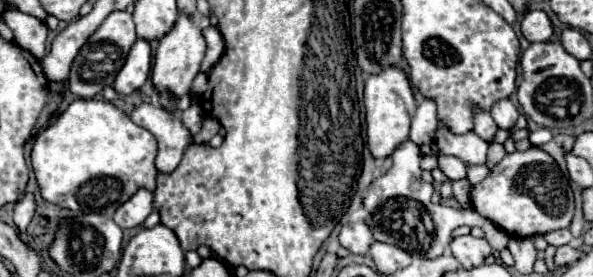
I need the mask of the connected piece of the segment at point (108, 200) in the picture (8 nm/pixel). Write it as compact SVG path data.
M74 100L36 136L30 158L42 198L68 210L76 210L78 202L84 212L112 218L114 210L138 188L154 190L156 186L156 138L136 126L118 106L104 100Z

